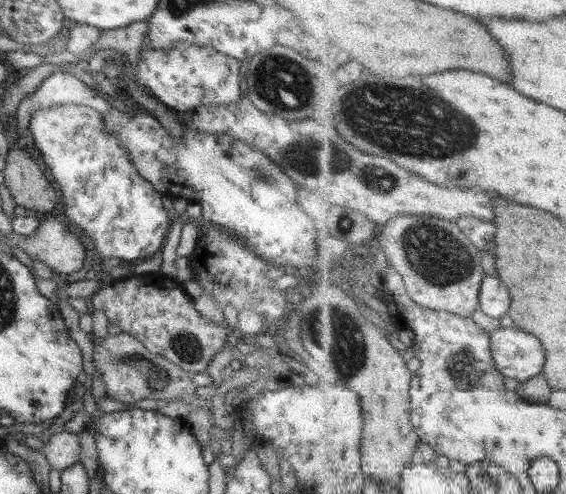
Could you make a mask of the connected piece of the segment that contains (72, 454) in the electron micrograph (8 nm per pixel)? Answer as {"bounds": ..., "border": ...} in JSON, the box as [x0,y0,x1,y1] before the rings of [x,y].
{"bounds":[41,432,80,470],"border":[[[58,432],[48,439],[41,448],[51,469],[63,470],[73,465],[79,459],[80,439],[71,432]]]}

